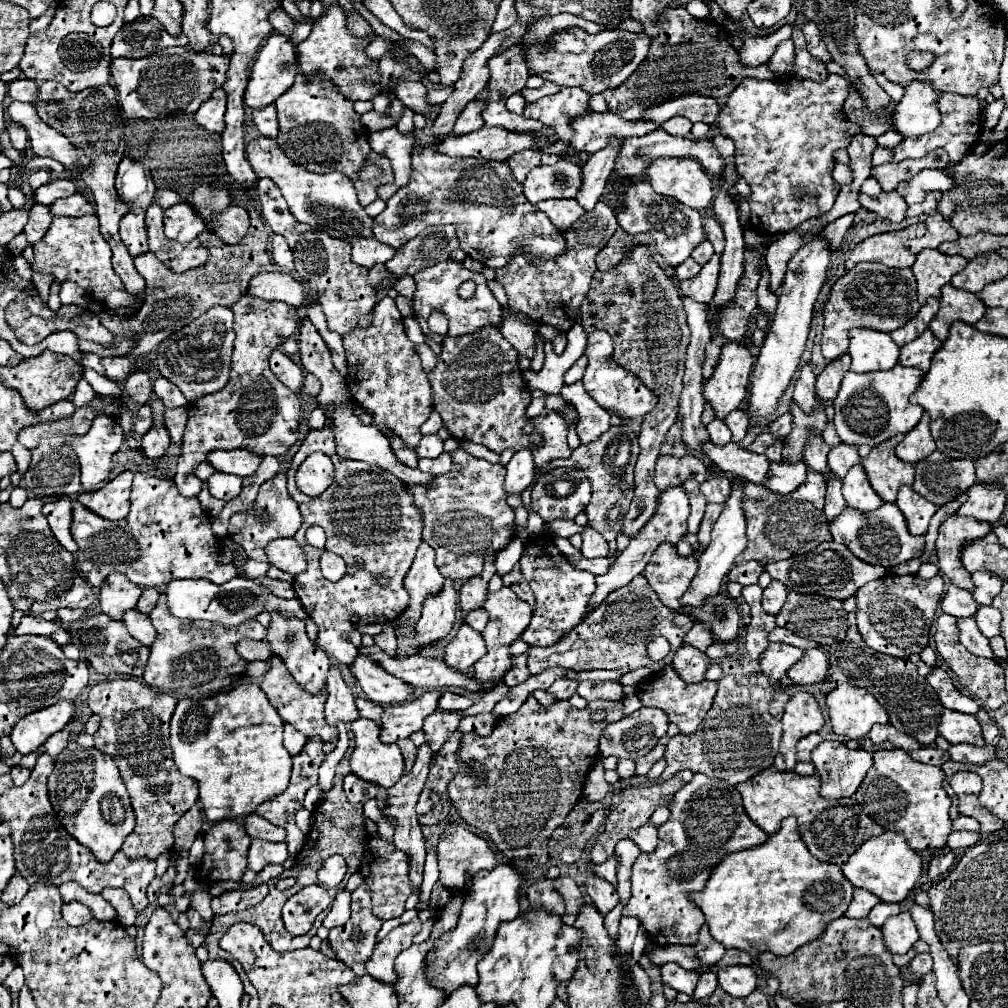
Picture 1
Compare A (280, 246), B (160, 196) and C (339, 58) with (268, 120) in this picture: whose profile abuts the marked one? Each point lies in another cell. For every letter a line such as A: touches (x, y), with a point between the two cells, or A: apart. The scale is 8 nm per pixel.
A: apart
B: apart
C: apart

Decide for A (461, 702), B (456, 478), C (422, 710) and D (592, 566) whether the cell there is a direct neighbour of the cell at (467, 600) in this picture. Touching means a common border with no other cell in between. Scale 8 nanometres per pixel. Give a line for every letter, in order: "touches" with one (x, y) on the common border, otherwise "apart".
A: apart
B: touches (482, 568)
C: apart
D: apart

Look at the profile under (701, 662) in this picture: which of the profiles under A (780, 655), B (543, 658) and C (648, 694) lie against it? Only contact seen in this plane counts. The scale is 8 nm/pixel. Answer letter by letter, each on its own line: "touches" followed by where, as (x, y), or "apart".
A: apart
B: touches (674, 653)
C: touches (682, 679)

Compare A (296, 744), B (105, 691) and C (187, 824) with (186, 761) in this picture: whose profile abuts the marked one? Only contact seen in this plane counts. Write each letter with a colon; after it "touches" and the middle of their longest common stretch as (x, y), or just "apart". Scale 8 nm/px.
A: touches (283, 741)
B: touches (169, 725)
C: touches (201, 811)

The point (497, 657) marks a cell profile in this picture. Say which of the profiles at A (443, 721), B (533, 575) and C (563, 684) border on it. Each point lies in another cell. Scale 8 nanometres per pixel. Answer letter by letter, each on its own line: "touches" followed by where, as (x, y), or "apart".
A: apart
B: touches (529, 621)
C: apart

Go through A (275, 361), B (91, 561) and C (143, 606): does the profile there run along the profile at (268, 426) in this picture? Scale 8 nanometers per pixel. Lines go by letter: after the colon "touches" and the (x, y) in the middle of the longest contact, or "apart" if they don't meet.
A: touches (276, 376)
B: touches (180, 491)
C: apart

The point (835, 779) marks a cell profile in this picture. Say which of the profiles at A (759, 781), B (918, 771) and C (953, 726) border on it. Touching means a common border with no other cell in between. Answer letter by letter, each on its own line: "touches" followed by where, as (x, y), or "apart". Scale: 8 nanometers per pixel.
A: touches (819, 789)
B: touches (866, 773)
C: apart

